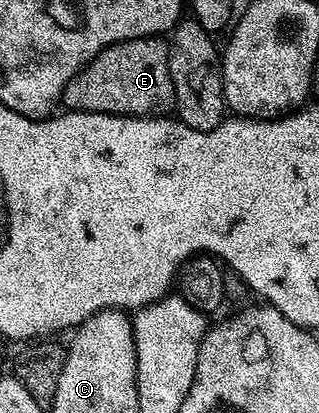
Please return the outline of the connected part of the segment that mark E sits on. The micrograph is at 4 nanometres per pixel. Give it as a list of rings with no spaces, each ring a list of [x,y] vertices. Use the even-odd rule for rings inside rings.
[[[163,37],[131,38],[128,42],[115,42],[97,54],[84,69],[78,71],[66,84],[62,95],[65,111],[82,110],[86,114],[127,114],[133,118],[155,118],[173,113],[176,97],[170,80],[168,63],[169,43]]]

